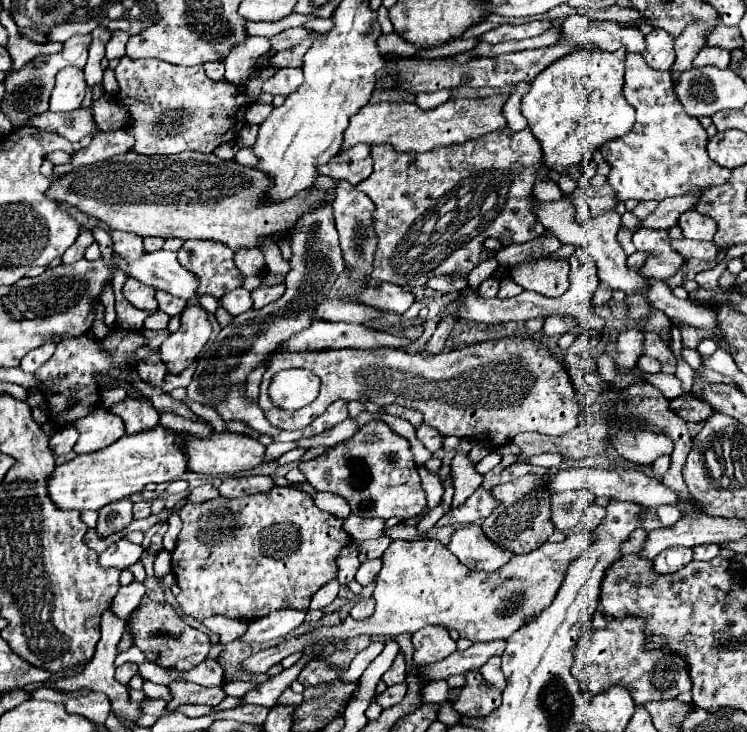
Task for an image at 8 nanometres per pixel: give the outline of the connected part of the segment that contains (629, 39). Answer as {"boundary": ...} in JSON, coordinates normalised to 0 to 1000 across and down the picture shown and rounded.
{"boundary":[[[768,18],[763,23],[758,23],[758,29],[752,31],[752,45],[755,45],[755,56],[752,59],[763,59],[763,61],[782,61],[782,59],[795,59],[801,67],[806,70],[825,70],[830,64],[838,67],[838,72],[862,72],[865,70],[865,51],[859,48],[859,42],[854,37],[835,37],[819,29],[790,29],[787,23]]]}

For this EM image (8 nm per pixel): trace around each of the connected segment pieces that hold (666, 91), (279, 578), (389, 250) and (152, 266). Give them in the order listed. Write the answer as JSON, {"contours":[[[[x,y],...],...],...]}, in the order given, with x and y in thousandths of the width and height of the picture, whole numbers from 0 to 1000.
{"contours":[[[[838,78],[835,133],[851,149],[849,176],[803,204],[817,225],[814,250],[825,258],[827,275],[846,272],[849,266],[857,266],[857,275],[886,275],[892,269],[934,264],[977,245],[977,231],[967,231],[948,214],[942,173],[908,143],[894,97],[870,94],[859,78]]],[[[367,665],[361,673],[324,682],[289,679],[268,690],[246,687],[238,704],[246,720],[230,753],[230,783],[244,805],[236,821],[246,840],[265,848],[284,840],[340,848],[372,832],[412,835],[418,813],[450,788],[450,761],[469,742],[466,728],[458,723],[458,709],[426,695],[412,673],[391,665]]],[[[669,176],[640,193],[608,195],[602,201],[586,201],[573,209],[533,209],[522,198],[495,201],[501,217],[501,236],[485,247],[477,258],[490,264],[503,280],[501,288],[501,316],[506,324],[506,337],[501,348],[498,381],[527,387],[535,392],[565,392],[573,378],[618,373],[627,376],[645,354],[648,329],[653,324],[669,327],[677,335],[710,329],[726,318],[726,307],[712,291],[712,253],[720,239],[731,242],[736,231],[723,220],[720,193],[710,176],[685,179]]],[[[217,340],[206,346],[193,346],[182,357],[169,357],[161,348],[150,346],[150,357],[169,373],[169,378],[179,378],[193,389],[217,395],[241,408],[260,406],[260,395],[265,392],[262,378],[244,367],[236,354],[236,346],[230,343]]]]}

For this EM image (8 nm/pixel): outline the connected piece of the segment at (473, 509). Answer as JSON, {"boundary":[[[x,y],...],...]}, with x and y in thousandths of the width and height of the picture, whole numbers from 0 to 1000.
{"boundary":[[[640,668],[635,671],[618,690],[608,693],[600,698],[581,720],[594,720],[594,717],[610,717],[610,714],[637,714],[648,712],[669,687],[659,679],[653,668]]]}

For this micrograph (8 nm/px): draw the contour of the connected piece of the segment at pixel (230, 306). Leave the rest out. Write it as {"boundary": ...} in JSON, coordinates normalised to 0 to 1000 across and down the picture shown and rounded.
{"boundary":[[[313,395],[313,400],[303,400],[303,406],[295,408],[297,419],[311,430],[324,430],[332,422],[337,422],[337,408],[335,408],[335,398],[329,395]]]}

